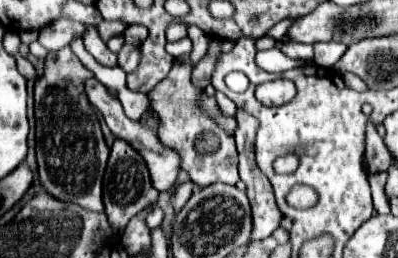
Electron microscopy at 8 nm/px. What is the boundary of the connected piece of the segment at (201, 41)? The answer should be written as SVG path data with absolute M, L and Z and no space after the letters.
M189 25L187 27L187 35L189 35L189 39L191 39L193 44L190 61L194 68L207 52L208 35L201 31L199 27L195 27L195 25Z

